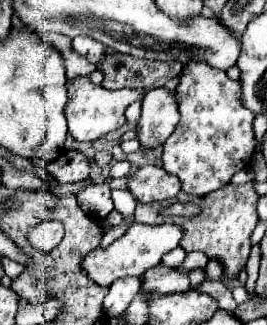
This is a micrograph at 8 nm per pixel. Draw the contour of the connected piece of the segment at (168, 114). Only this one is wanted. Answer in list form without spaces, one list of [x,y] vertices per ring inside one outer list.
[[[164,87],[148,91],[142,101],[140,119],[136,123],[136,139],[140,141],[140,147],[148,151],[162,145],[168,139],[168,135],[176,129],[178,119],[180,115],[174,93],[166,91]]]

